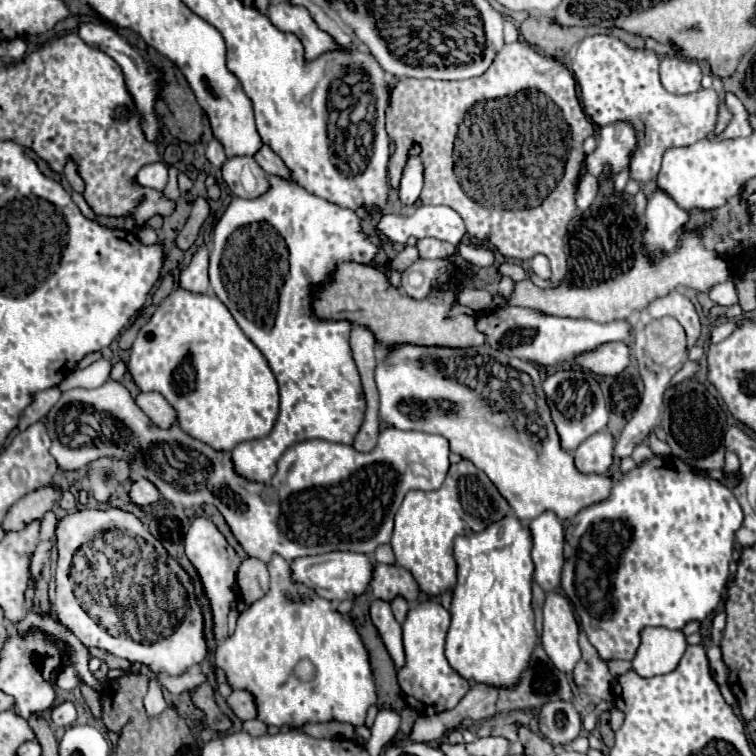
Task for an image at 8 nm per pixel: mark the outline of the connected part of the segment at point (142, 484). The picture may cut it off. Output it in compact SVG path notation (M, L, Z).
M136 478L130 486L130 498L138 504L138 506L150 506L154 502L160 500L160 494L158 494L158 488L146 480L146 478Z

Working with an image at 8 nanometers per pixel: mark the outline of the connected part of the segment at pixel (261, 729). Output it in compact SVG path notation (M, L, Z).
M258 718L244 722L244 730L248 734L252 734L252 736L264 736L264 734L268 734L268 726L262 720L258 720Z

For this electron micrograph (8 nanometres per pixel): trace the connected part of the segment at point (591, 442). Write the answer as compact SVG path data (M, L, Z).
M598 432L586 438L574 452L576 468L584 474L606 474L612 464L614 438L610 432Z

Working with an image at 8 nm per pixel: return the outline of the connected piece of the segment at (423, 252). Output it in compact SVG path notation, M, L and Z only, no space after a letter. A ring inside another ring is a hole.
M422 238L422 240L418 240L416 248L420 252L420 258L428 258L428 260L450 258L454 254L454 246L452 244L436 240L436 238Z

